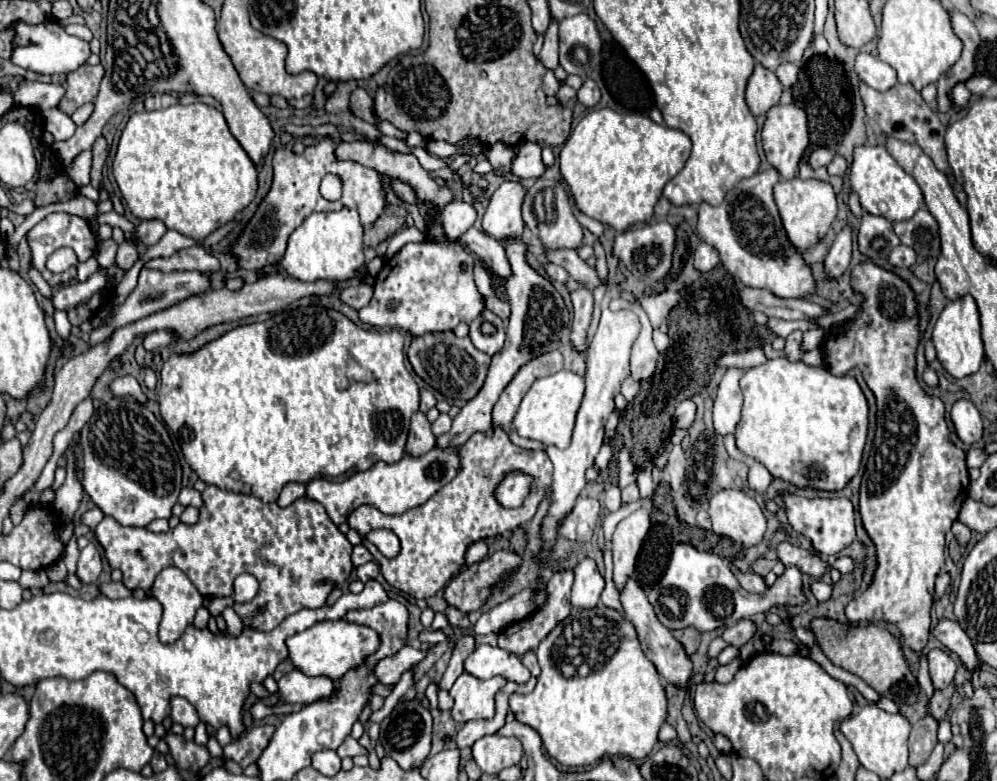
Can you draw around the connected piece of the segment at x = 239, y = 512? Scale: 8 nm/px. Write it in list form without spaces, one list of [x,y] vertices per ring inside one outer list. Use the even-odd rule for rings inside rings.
[[[207,486],[203,490],[205,506],[199,510],[199,522],[195,526],[179,524],[169,532],[151,532],[147,528],[125,528],[117,524],[111,516],[105,516],[95,526],[95,536],[105,550],[107,562],[111,568],[119,568],[123,572],[123,584],[131,590],[143,588],[149,590],[155,576],[165,566],[181,568],[197,590],[203,596],[233,596],[233,580],[249,572],[259,582],[257,596],[247,604],[233,604],[233,610],[243,620],[243,624],[253,624],[257,630],[271,630],[287,616],[295,614],[301,608],[321,608],[329,596],[329,592],[345,582],[353,570],[351,564],[351,542],[347,536],[329,520],[325,508],[321,504],[313,504],[313,500],[299,498],[287,508],[279,508],[277,502],[261,502],[257,496],[251,494],[235,494],[219,490],[217,486]]]

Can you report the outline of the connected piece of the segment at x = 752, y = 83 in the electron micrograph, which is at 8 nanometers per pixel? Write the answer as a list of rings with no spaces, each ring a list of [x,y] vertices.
[[[755,64],[755,72],[749,78],[747,92],[745,92],[745,100],[747,100],[751,114],[765,116],[773,106],[779,104],[781,92],[783,88],[777,76],[771,70],[761,68],[761,64]]]

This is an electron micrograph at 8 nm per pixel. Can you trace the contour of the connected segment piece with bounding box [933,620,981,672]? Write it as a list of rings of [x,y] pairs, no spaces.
[[[939,620],[933,634],[945,648],[949,648],[951,652],[955,652],[959,656],[961,664],[969,672],[981,670],[981,660],[977,656],[973,642],[969,640],[969,636],[965,636],[965,632],[961,630],[961,626],[955,620]]]

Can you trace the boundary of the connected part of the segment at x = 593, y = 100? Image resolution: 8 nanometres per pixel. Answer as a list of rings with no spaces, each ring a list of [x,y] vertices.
[[[585,80],[585,84],[577,90],[577,98],[583,106],[587,108],[593,108],[599,100],[601,100],[601,92],[597,88],[597,84],[593,80]]]

